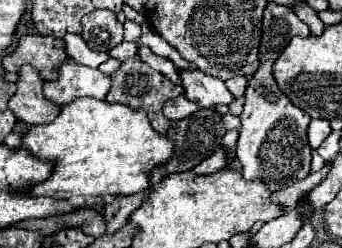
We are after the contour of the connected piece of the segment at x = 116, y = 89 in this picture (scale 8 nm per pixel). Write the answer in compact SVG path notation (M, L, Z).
M133 57L133 59L125 61L119 67L119 71L111 75L111 81L113 81L113 85L111 85L111 91L107 95L109 103L125 103L125 105L129 105L133 109L143 107L147 111L147 115L149 115L149 121L151 121L153 129L157 129L157 133L161 133L161 135L167 133L167 129L173 125L173 121L169 121L161 113L161 107L163 107L165 101L169 101L169 99L173 99L173 97L183 93L183 87L179 83L169 81L165 75L161 75L159 71L151 69L149 65L145 65L139 57Z

